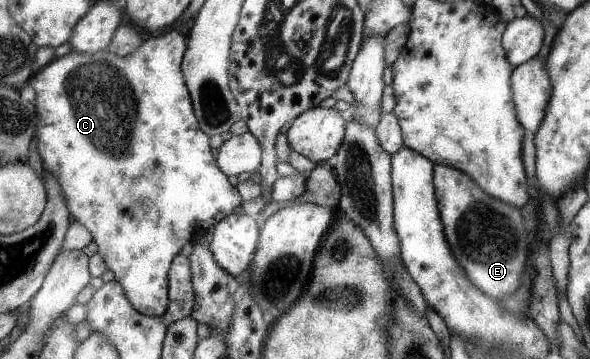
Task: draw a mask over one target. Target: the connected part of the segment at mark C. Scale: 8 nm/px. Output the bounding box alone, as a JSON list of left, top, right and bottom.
[26,29,243,317]

